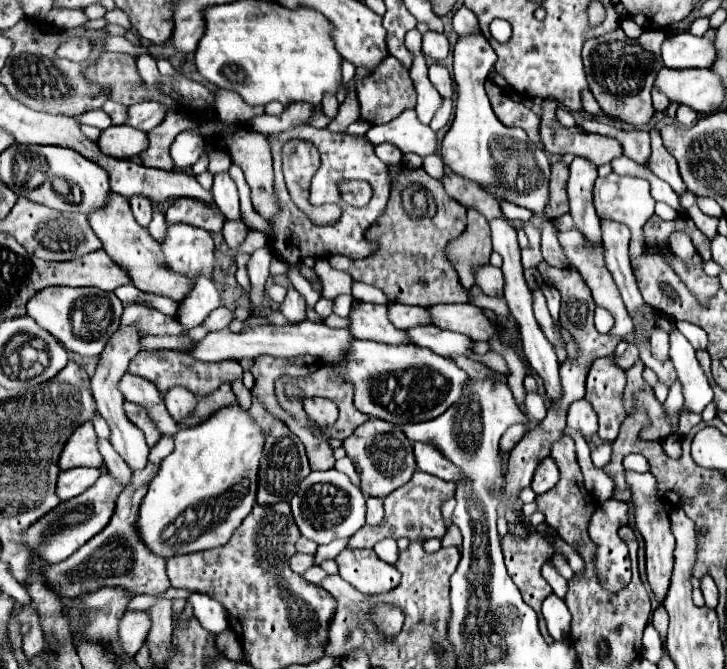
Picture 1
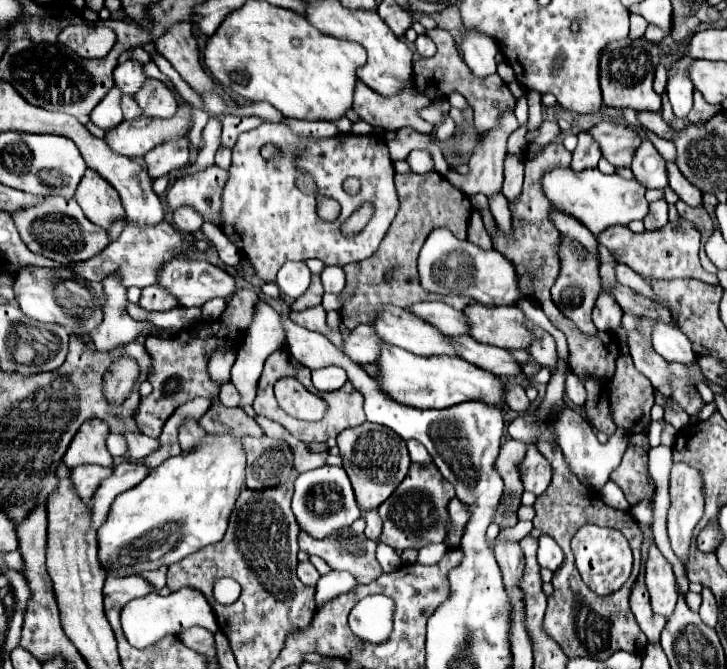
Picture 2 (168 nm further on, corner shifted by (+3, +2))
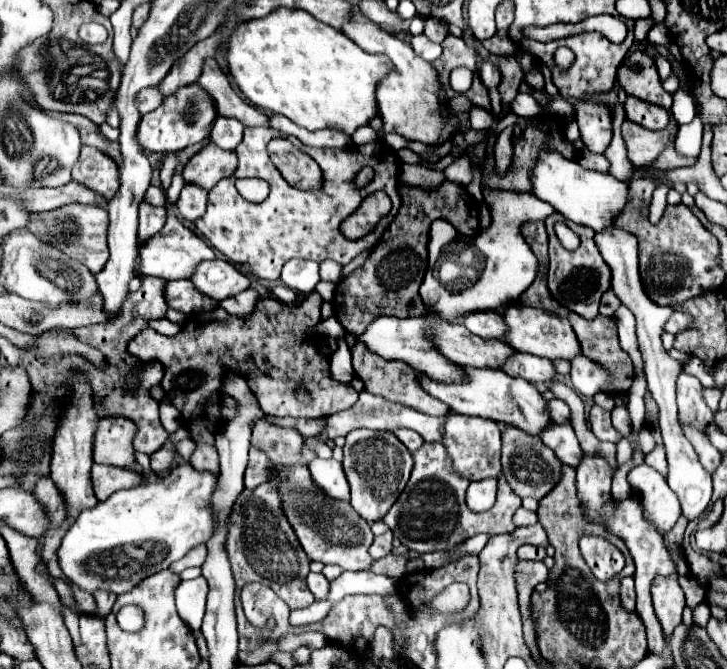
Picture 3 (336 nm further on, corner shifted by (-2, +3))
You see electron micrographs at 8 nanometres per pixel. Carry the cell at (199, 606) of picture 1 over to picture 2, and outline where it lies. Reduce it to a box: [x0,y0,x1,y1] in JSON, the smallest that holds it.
[120,586,218,648]

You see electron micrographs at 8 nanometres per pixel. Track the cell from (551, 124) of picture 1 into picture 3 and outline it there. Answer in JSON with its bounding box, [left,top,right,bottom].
[623,117,677,169]

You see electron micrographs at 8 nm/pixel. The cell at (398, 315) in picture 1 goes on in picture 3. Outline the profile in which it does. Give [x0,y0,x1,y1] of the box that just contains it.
[463,311,505,339]

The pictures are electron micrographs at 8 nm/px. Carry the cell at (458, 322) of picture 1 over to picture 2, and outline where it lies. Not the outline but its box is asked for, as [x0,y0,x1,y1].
[464,304,536,350]

